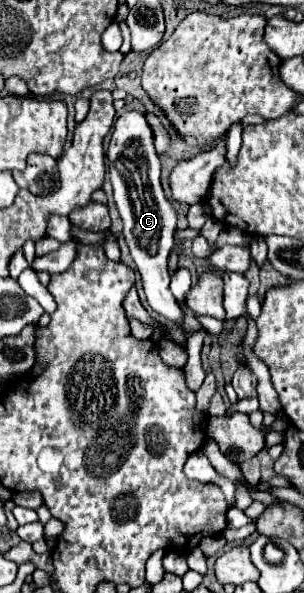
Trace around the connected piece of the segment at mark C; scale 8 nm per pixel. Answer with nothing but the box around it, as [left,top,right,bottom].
[107,110,185,326]

